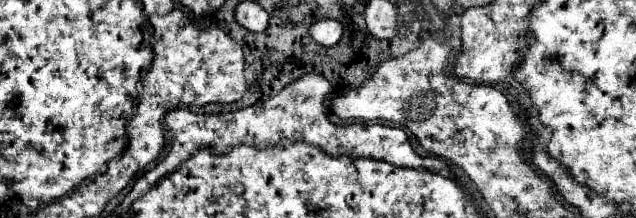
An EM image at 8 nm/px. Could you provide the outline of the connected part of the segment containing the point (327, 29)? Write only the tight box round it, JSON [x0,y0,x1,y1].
[310,19,342,47]

